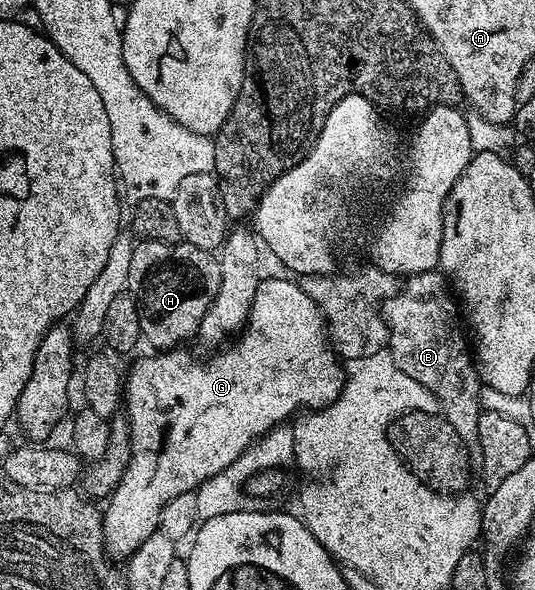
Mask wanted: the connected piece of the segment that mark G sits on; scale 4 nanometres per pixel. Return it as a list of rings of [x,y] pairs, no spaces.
[[[266,277],[261,281],[244,330],[232,344],[210,354],[213,355],[201,363],[185,348],[153,352],[150,358],[139,359],[130,368],[129,375],[124,375],[123,410],[129,415],[133,455],[123,472],[123,480],[103,506],[105,550],[114,560],[129,559],[141,542],[159,530],[161,510],[166,502],[180,494],[194,493],[254,441],[272,428],[288,423],[298,412],[329,406],[345,383],[345,371],[331,349],[327,323],[320,308],[300,284],[285,278]]]

